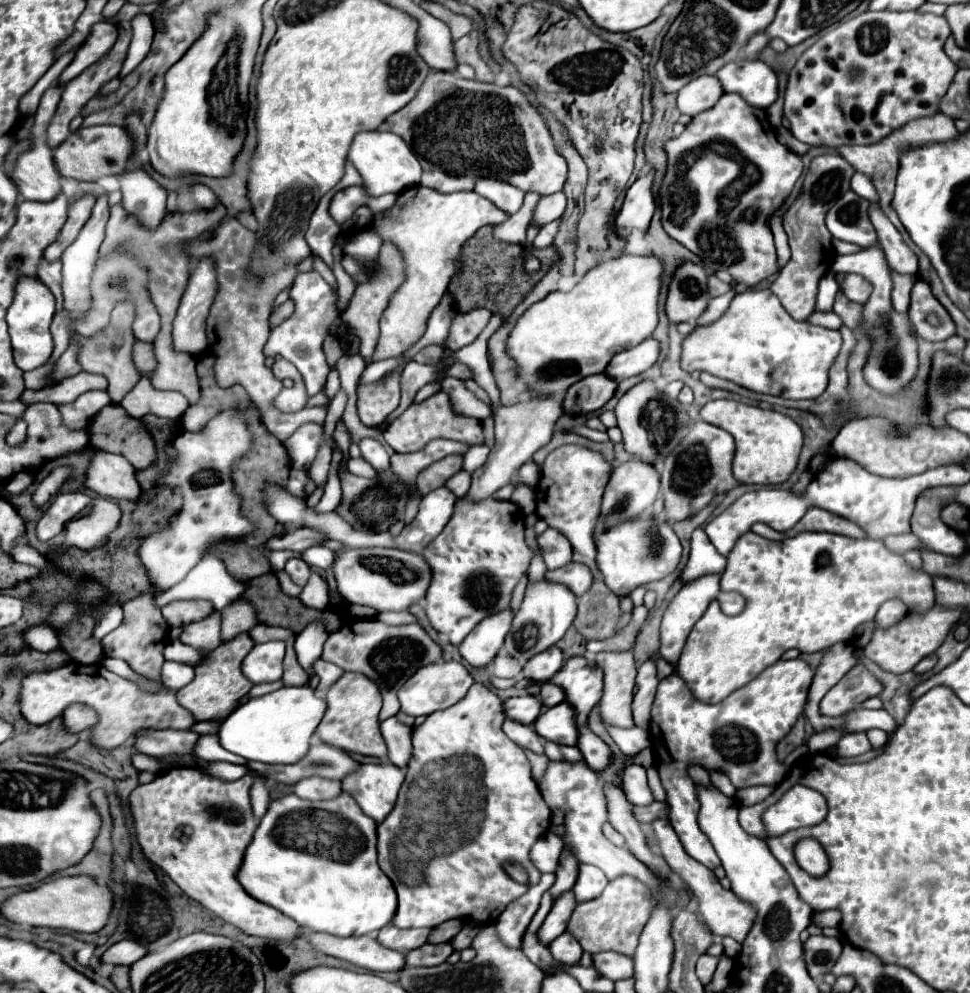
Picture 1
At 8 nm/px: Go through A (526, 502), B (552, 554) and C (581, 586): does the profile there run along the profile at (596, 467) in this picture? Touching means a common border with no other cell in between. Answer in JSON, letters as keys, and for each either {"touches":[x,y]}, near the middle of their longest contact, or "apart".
{"A":{"touches":[534,499]},"B":{"touches":[566,539]},"C":{"touches":[586,567]}}

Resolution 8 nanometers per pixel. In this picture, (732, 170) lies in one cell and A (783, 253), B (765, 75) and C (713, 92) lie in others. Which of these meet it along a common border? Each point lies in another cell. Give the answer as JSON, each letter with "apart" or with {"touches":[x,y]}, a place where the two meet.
{"A":{"touches":[773,238]},"B":{"touches":[745,100]},"C":{"touches":[711,107]}}

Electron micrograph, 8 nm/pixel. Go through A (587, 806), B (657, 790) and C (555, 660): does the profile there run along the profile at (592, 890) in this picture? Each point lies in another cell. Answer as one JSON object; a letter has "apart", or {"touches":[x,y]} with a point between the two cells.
{"A":{"touches":[598,867]},"B":"apart","C":"apart"}

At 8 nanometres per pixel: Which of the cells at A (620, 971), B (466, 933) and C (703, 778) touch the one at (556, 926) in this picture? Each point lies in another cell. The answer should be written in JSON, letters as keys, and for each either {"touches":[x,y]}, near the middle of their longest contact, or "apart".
{"A":"apart","B":"apart","C":"apart"}

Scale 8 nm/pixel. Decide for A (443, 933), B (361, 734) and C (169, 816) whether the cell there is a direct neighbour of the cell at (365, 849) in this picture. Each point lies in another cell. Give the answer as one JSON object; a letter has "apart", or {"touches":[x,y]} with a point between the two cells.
{"A":"apart","B":"apart","C":{"touches":[255,898]}}

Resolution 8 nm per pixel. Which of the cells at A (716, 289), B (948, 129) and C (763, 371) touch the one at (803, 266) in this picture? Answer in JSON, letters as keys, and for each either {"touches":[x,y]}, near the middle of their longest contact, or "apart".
{"A":"apart","B":{"touches":[846,160]},"C":{"touches":[783,307]}}

